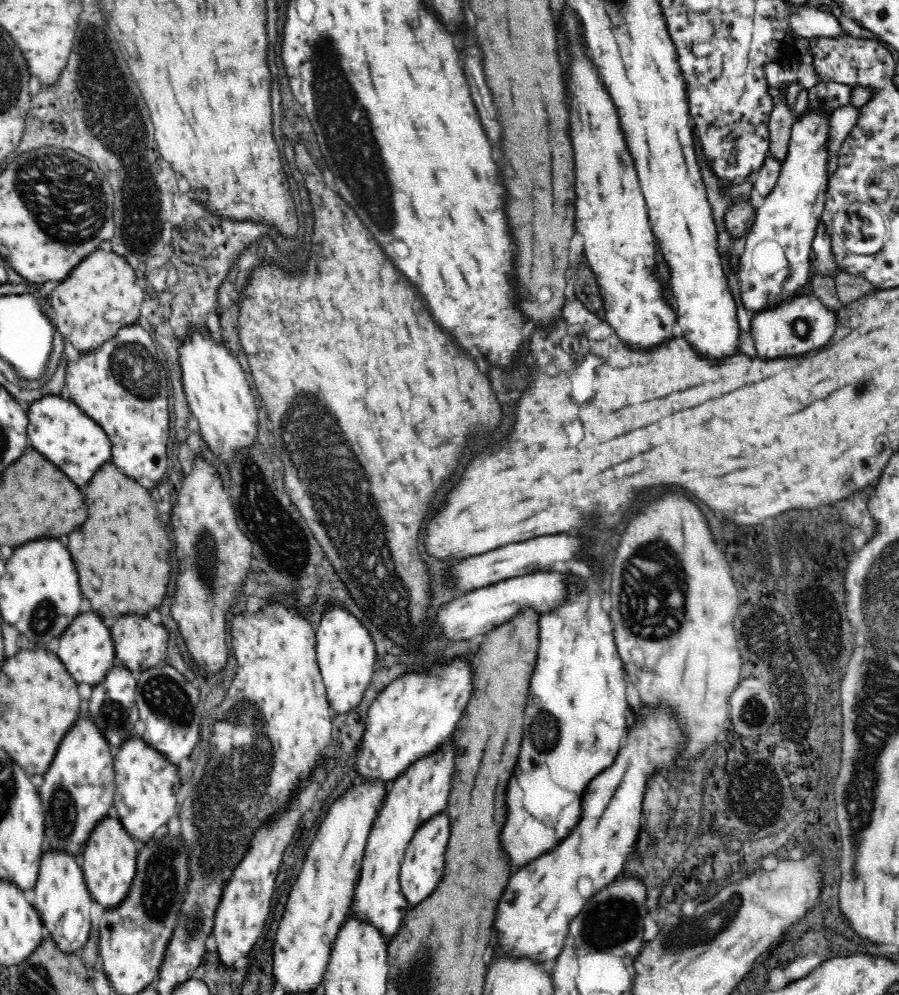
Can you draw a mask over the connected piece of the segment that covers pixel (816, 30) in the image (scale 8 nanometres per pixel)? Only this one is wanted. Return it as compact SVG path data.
M806 5L794 6L789 12L789 26L796 27L803 41L814 37L837 37L850 35L843 29L839 19L830 11L822 11Z

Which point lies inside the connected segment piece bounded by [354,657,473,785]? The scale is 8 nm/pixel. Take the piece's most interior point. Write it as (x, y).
(413, 715)

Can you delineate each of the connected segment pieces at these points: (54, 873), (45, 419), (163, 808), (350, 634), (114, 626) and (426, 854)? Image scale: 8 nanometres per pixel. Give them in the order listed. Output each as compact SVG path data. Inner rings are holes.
M52 850L42 855L39 873L34 885L34 909L42 919L47 935L56 942L64 952L78 952L90 936L90 904L92 895L82 877L82 869L70 853Z
M44 396L36 400L28 408L28 420L30 446L60 466L78 486L86 486L94 472L112 456L111 442L104 429L66 396Z
M130 736L123 742L113 759L116 784L113 814L120 819L132 838L146 842L154 836L156 830L162 831L168 820L176 814L178 790L181 788L178 768L170 764L166 756L136 736Z
M330 606L321 614L315 630L316 658L328 695L328 705L337 716L347 713L360 704L363 692L372 680L372 668L376 661L376 647L368 628L346 608Z
M120 616L120 618L112 618L110 622L110 632L112 632L112 641L116 650L116 658L124 662L126 668L136 670L136 672L144 672L146 668L152 668L158 665L161 660L165 660L166 647L168 646L168 634L166 628L152 624L148 618L144 616Z
M446 813L436 814L426 820L414 833L402 860L399 881L400 888L409 908L427 899L438 886L445 870L445 855L450 841L450 819Z

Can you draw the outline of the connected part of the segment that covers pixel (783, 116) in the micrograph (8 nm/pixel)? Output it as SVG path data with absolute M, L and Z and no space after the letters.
M784 97L778 104L775 104L772 112L769 114L768 122L768 145L770 145L769 154L774 155L776 159L783 162L786 158L791 128L795 122L792 108L790 108L787 98Z

